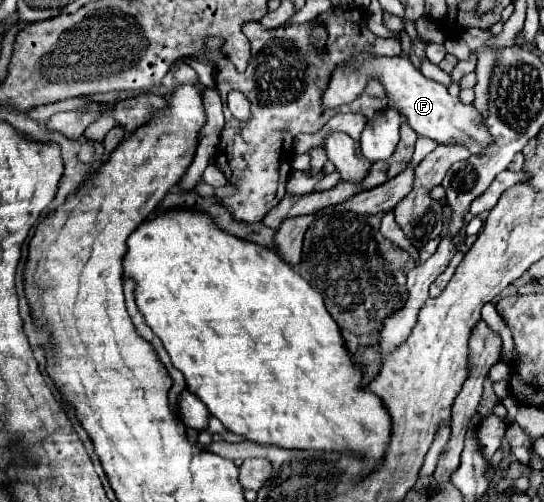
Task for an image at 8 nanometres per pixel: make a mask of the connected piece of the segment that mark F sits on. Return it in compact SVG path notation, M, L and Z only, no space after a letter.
M361 55L361 59L353 59L353 63L343 63L341 67L337 67L337 71L333 71L327 89L321 95L321 105L325 109L335 109L345 103L353 103L353 99L361 95L361 89L365 89L365 83L369 83L369 79L381 79L389 107L399 111L399 115L411 125L417 135L429 137L437 143L457 141L471 153L483 153L483 149L491 143L491 135L481 123L481 115L475 111L475 107L463 105L459 97L451 97L447 93L445 85L423 77L423 73L405 55L393 59L373 59L373 55Z

